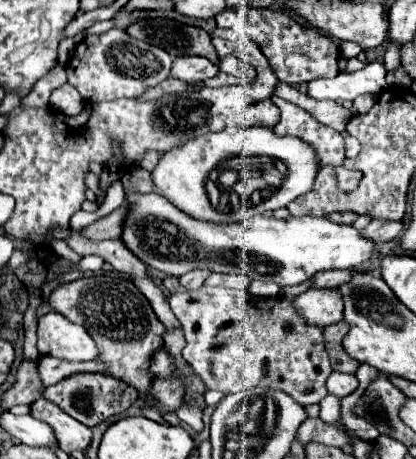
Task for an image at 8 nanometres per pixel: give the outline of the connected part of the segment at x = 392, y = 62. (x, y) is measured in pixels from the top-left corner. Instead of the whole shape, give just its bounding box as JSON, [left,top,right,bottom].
[384,40,400,70]

